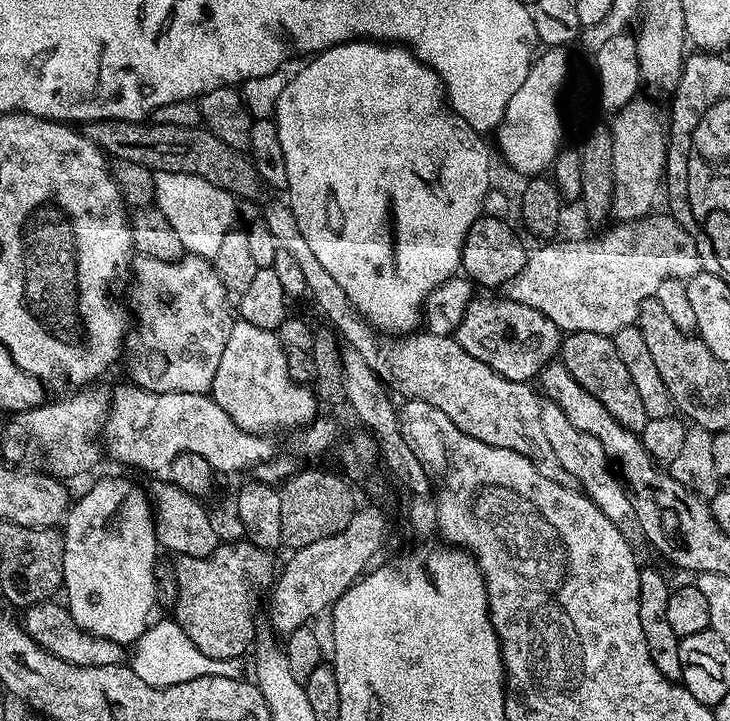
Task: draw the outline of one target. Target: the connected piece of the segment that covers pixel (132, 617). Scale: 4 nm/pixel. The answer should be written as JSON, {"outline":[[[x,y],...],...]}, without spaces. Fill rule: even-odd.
{"outline":[[[116,476],[113,480],[100,480],[80,501],[69,507],[62,521],[64,537],[63,595],[68,595],[66,607],[74,623],[82,632],[109,639],[123,646],[135,645],[150,623],[152,610],[157,607],[154,588],[154,568],[157,557],[128,556],[128,552],[157,551],[154,508],[149,497],[136,484]]]}

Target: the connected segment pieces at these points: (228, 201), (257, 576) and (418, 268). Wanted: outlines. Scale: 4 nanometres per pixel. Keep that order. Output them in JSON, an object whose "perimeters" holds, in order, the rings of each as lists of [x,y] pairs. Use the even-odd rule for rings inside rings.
{"perimeters":[[[[158,172],[155,177],[155,207],[160,208],[162,214],[166,214],[170,226],[174,226],[185,253],[215,261],[218,249],[222,247],[222,238],[226,238],[226,234],[233,231],[232,219],[236,216],[237,201],[226,190],[194,174]]],[[[239,538],[233,544],[228,542],[221,542],[214,550],[214,554],[210,554],[206,558],[190,558],[189,556],[176,556],[174,563],[178,578],[178,598],[174,607],[174,619],[178,626],[182,626],[182,630],[190,638],[190,642],[194,642],[194,646],[198,646],[198,650],[202,650],[202,654],[206,654],[210,658],[215,660],[239,660],[245,654],[244,651],[248,647],[253,647],[252,639],[256,636],[256,604],[252,601],[252,587],[255,584],[268,584],[271,585],[274,580],[274,568],[272,572],[272,558],[274,558],[272,552],[262,550],[258,546],[254,546],[246,538]]],[[[357,38],[355,40],[348,40],[344,44],[335,44],[333,48],[329,48],[323,52],[319,59],[309,59],[306,64],[301,72],[296,72],[293,76],[291,74],[285,89],[282,90],[282,94],[277,100],[274,113],[274,119],[278,126],[278,138],[282,138],[282,154],[286,154],[286,174],[288,175],[288,187],[286,189],[287,203],[292,205],[292,213],[298,222],[298,230],[302,230],[302,238],[306,238],[306,242],[310,246],[310,251],[313,252],[314,258],[318,258],[318,262],[322,262],[325,270],[338,281],[338,286],[342,286],[342,290],[346,290],[346,298],[350,298],[350,302],[358,315],[364,317],[376,329],[377,333],[387,334],[392,338],[400,338],[405,334],[415,333],[422,324],[424,300],[440,283],[446,282],[461,271],[460,259],[462,258],[464,239],[470,230],[470,226],[474,226],[474,222],[484,211],[483,200],[486,198],[486,194],[490,189],[488,171],[492,168],[492,160],[488,157],[488,144],[484,141],[487,139],[481,133],[474,131],[469,124],[464,123],[464,120],[457,112],[452,111],[444,94],[444,84],[438,78],[438,74],[433,72],[431,68],[427,68],[413,52],[409,52],[403,46],[389,46],[384,42],[373,42],[367,38]]]]}

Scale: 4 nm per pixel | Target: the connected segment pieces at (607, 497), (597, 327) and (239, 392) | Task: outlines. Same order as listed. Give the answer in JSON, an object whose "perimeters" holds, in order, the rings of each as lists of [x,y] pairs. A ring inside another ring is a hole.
{"perimeters":[[[[551,402],[541,403],[542,430],[546,433],[546,442],[550,442],[550,450],[554,450],[554,458],[563,466],[573,481],[577,480],[579,491],[583,492],[589,500],[594,501],[598,510],[610,518],[610,522],[624,526],[633,519],[631,498],[628,491],[621,483],[620,477],[612,468],[602,445],[590,433],[580,432],[577,427],[566,418],[558,405]]],[[[649,214],[644,219],[635,219],[631,222],[620,222],[605,234],[601,240],[560,240],[553,239],[551,242],[541,243],[541,248],[532,248],[528,253],[528,261],[526,266],[522,266],[522,274],[518,274],[508,285],[506,285],[507,299],[514,302],[522,302],[522,306],[530,306],[530,310],[538,310],[538,314],[544,314],[550,322],[554,322],[554,326],[560,328],[561,333],[571,334],[573,332],[589,332],[590,334],[602,334],[603,336],[613,337],[618,330],[622,330],[626,326],[636,323],[638,318],[638,310],[642,306],[644,300],[651,300],[656,295],[658,286],[662,286],[662,282],[670,279],[683,280],[685,282],[692,276],[696,276],[702,271],[700,263],[700,255],[698,254],[698,246],[694,246],[694,238],[690,238],[690,234],[686,234],[686,230],[681,226],[675,218],[670,214],[664,216],[656,216]]],[[[241,319],[233,323],[230,338],[226,338],[226,350],[222,350],[222,359],[218,361],[218,374],[214,374],[210,395],[247,432],[273,434],[279,428],[300,430],[318,416],[315,391],[288,377],[279,335],[250,326],[250,322]]]]}

